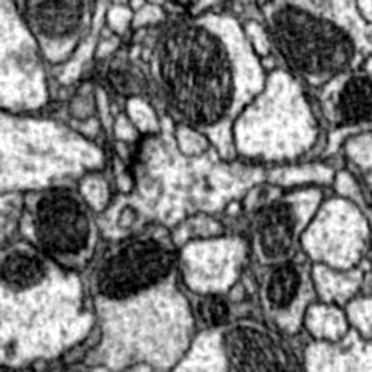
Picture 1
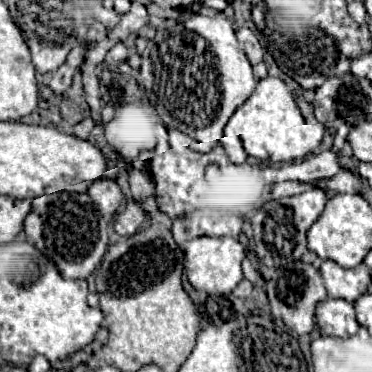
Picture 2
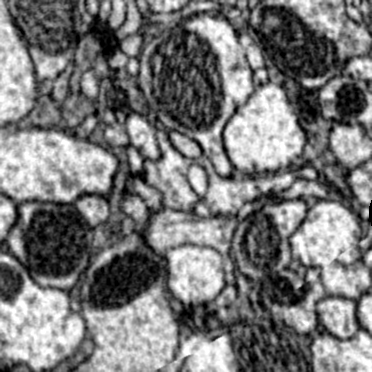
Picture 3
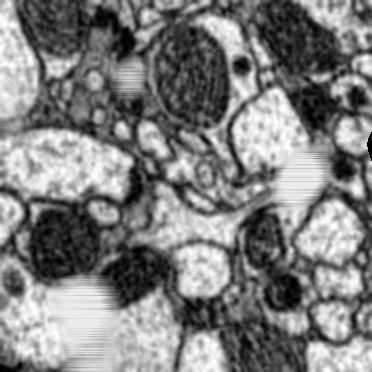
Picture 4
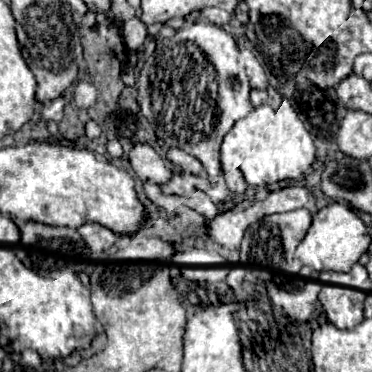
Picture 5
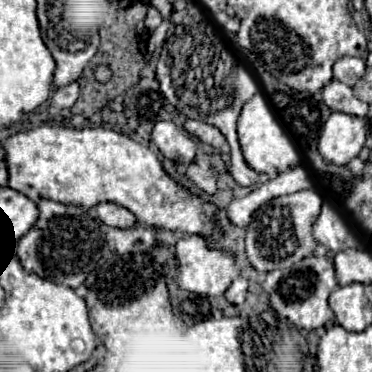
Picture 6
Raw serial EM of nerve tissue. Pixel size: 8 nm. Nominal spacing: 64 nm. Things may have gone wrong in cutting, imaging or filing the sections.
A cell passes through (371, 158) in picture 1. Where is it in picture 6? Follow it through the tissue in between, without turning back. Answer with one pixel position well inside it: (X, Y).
(342, 140)

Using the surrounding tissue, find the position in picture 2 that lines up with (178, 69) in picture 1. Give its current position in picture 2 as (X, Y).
(170, 72)

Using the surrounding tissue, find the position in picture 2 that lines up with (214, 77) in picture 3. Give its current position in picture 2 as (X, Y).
(213, 76)

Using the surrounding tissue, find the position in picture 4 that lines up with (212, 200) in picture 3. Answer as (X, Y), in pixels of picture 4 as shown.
(219, 196)

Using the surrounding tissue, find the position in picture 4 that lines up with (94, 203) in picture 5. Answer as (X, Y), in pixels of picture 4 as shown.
(102, 184)

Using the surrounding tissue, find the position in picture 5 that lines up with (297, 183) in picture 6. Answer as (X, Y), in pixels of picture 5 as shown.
(285, 202)

